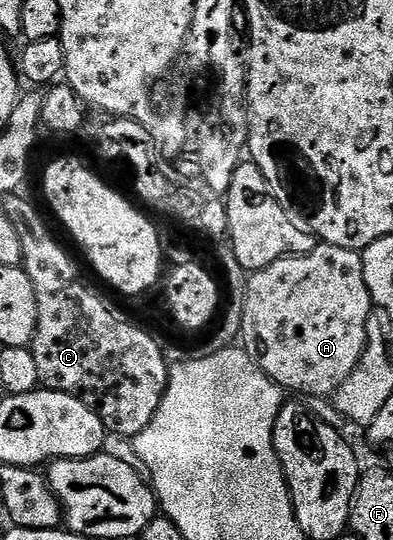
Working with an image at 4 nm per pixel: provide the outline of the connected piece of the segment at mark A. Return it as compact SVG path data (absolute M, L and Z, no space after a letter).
M319 243L305 255L278 259L273 265L254 272L248 278L241 346L248 357L284 392L296 391L306 397L331 397L343 384L345 377L353 373L357 361L361 361L371 314L373 304L365 285L362 254L341 249L337 245Z

